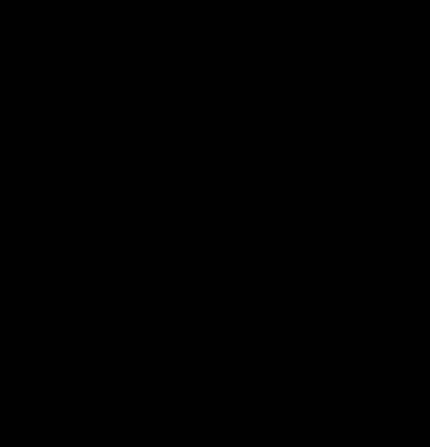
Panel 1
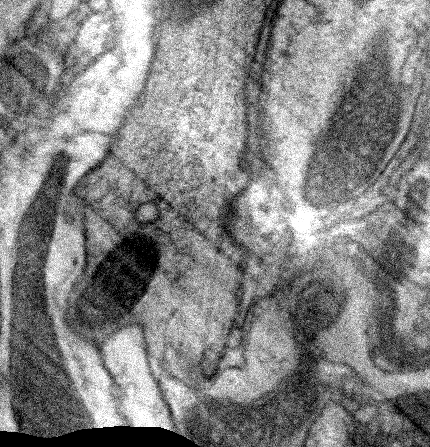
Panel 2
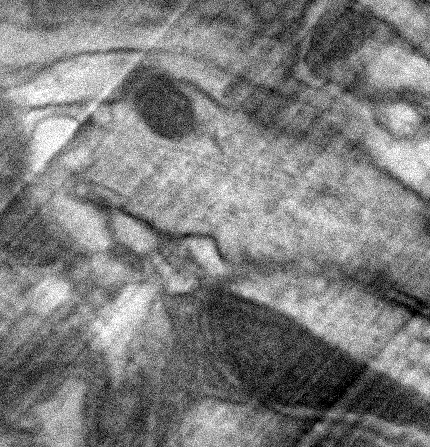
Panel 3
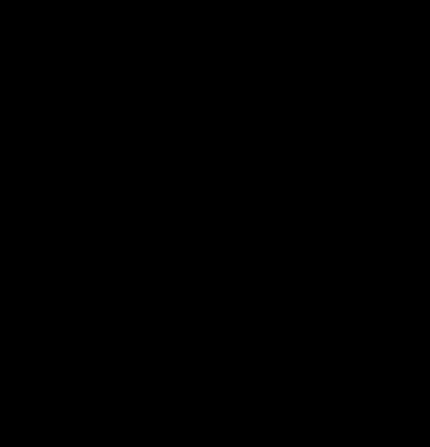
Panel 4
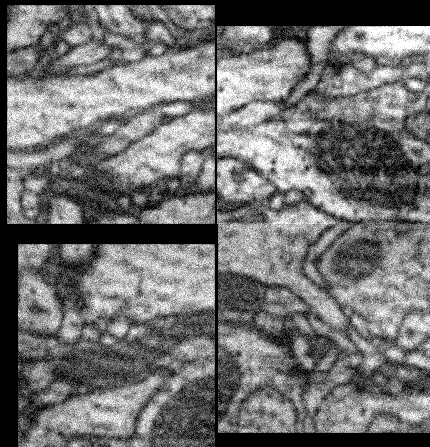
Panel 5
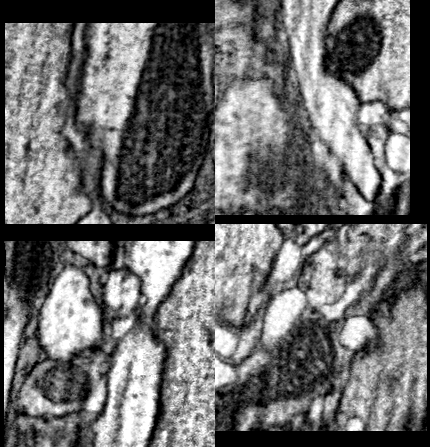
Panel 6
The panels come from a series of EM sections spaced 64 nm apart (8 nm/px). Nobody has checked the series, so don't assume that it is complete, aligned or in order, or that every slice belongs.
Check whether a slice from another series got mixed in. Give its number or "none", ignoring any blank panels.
5

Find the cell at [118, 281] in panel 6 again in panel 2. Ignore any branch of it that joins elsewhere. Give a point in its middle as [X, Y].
[92, 42]

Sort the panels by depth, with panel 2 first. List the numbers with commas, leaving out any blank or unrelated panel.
2, 3, 6

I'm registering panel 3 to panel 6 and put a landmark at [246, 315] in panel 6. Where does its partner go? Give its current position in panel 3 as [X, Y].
[99, 186]

